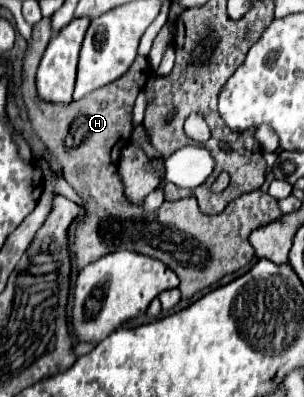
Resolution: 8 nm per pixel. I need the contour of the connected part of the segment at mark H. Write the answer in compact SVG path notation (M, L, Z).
M42 18L32 32L32 48L28 48L22 72L22 96L28 108L28 116L34 132L48 148L52 156L62 160L64 180L80 194L86 204L86 216L78 222L74 250L78 268L98 260L100 256L116 250L136 250L152 258L162 260L180 278L182 298L190 298L196 292L216 284L226 274L238 272L254 258L254 248L248 242L252 230L266 226L282 218L278 200L268 192L254 190L230 202L218 216L206 216L198 210L196 200L184 198L184 204L162 204L156 212L146 212L144 206L128 202L124 196L124 184L118 174L120 152L130 140L132 108L138 92L152 76L152 66L146 58L136 56L130 70L104 88L90 92L78 102L50 104L36 92L36 70L44 48L52 38L50 18Z

